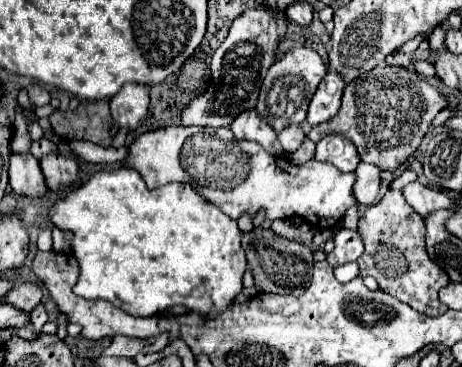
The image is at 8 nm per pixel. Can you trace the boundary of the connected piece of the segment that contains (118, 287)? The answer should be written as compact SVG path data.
M125 167L99 171L51 209L51 221L75 233L71 247L81 265L81 275L73 293L79 297L105 299L135 317L153 317L175 305L213 317L227 311L243 291L247 257L241 247L237 221L209 205L187 183L169 183L151 191L137 171Z

